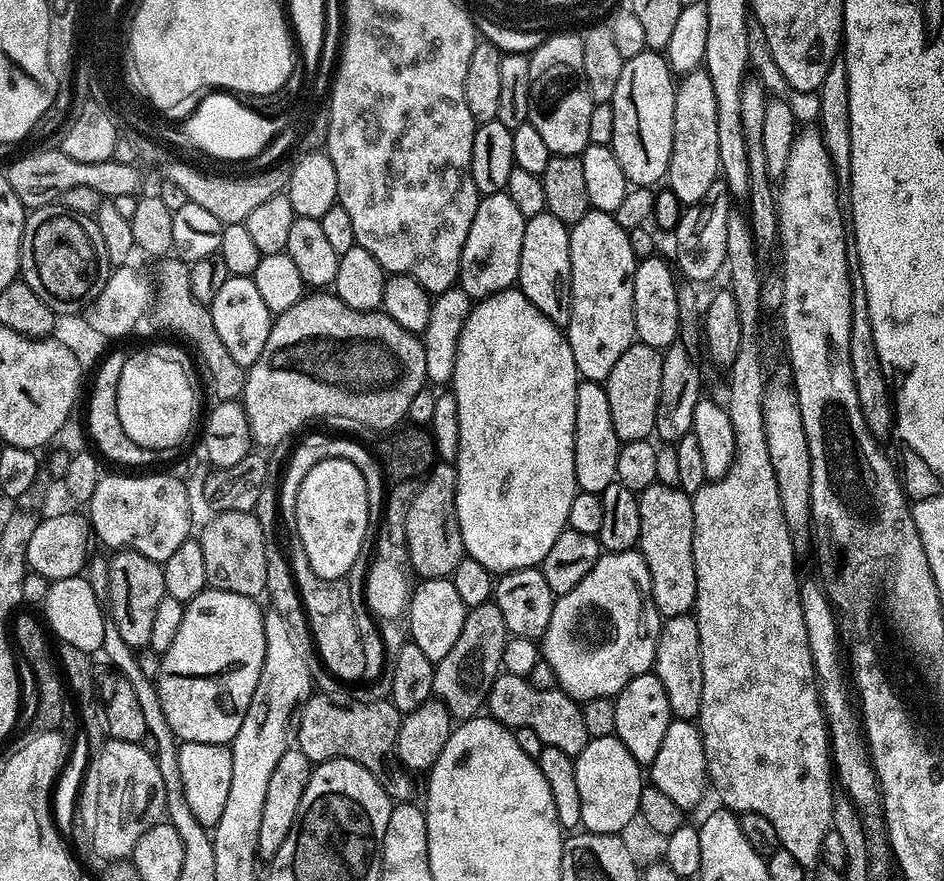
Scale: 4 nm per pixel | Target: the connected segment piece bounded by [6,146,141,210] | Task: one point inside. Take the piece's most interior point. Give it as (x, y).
(39, 178)

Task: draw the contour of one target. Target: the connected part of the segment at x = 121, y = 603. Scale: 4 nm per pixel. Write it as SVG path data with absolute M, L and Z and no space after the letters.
M120 550L109 559L108 573L110 574L110 586L106 598L112 606L110 618L118 625L118 630L126 641L126 646L137 650L147 649L156 606L166 595L163 567L157 561L146 558L137 552Z

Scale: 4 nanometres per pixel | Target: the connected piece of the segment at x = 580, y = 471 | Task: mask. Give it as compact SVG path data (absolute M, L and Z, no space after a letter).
M581 379L577 383L574 398L574 474L579 491L599 494L606 490L606 486L617 483L621 443L618 434L614 434L610 398L606 398L603 383Z

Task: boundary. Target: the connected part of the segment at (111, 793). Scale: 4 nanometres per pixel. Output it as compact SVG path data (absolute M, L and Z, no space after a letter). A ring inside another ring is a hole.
M109 738L102 750L89 759L88 768L84 771L84 784L80 788L78 801L78 820L88 831L88 840L92 848L101 856L101 861L111 862L131 857L134 846L150 826L161 823L165 815L164 803L166 790L162 786L162 774L158 774L155 755L147 753L141 743L131 744Z

